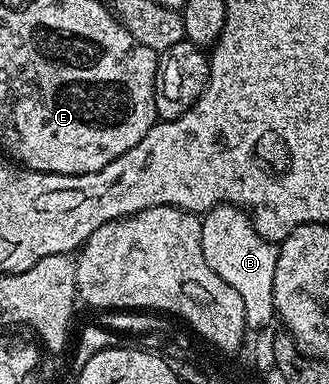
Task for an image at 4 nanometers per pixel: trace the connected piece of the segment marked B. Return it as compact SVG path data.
M220 203L218 207L202 216L201 249L205 253L205 261L209 261L209 269L225 281L225 285L233 285L237 293L241 293L241 301L245 301L245 321L252 332L267 327L276 318L273 301L273 271L277 265L279 248L268 239L263 239L251 221L251 216L242 207L230 203Z

